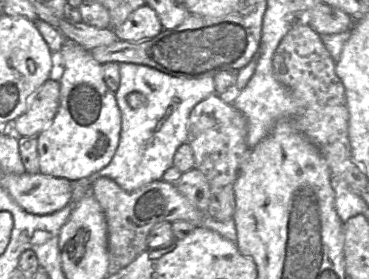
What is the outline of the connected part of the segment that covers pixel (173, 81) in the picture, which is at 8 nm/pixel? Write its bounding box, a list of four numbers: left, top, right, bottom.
[87,64,216,192]

